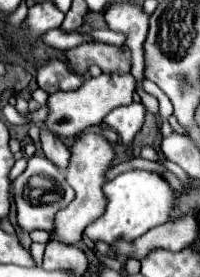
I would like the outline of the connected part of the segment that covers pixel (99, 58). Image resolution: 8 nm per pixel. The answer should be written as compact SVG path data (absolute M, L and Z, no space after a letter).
M82 43L70 51L66 51L66 59L76 73L86 73L90 65L100 65L102 71L120 71L128 73L132 69L130 57L118 45L110 43Z

